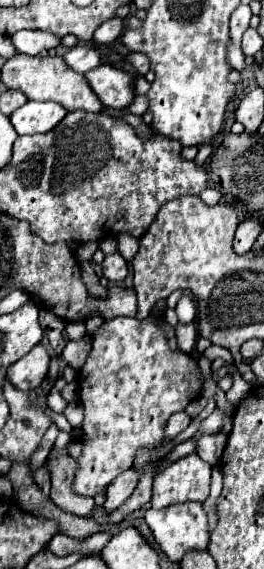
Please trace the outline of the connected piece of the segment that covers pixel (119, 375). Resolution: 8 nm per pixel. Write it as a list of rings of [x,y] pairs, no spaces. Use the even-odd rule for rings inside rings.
[[[117,316],[107,320],[91,338],[93,350],[81,368],[81,390],[79,400],[85,408],[85,420],[81,428],[81,456],[77,460],[77,470],[73,478],[73,490],[81,496],[95,496],[107,492],[107,486],[125,470],[133,468],[135,456],[141,448],[157,448],[165,440],[165,424],[171,414],[181,412],[193,402],[205,382],[205,374],[199,370],[197,362],[183,352],[171,350],[167,340],[157,326],[155,318],[145,320]]]

